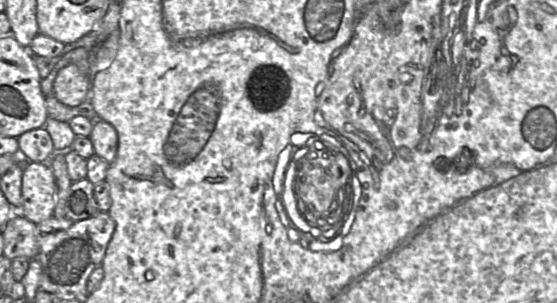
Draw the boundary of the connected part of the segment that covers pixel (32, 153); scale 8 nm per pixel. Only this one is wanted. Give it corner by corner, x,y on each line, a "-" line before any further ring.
45,127
24,132
17,139
19,155
25,161
49,163
55,153
52,138

